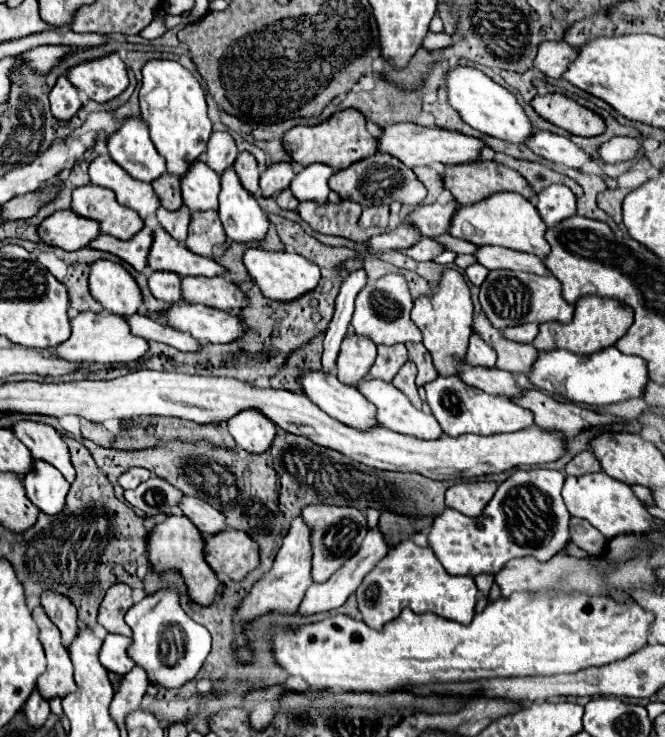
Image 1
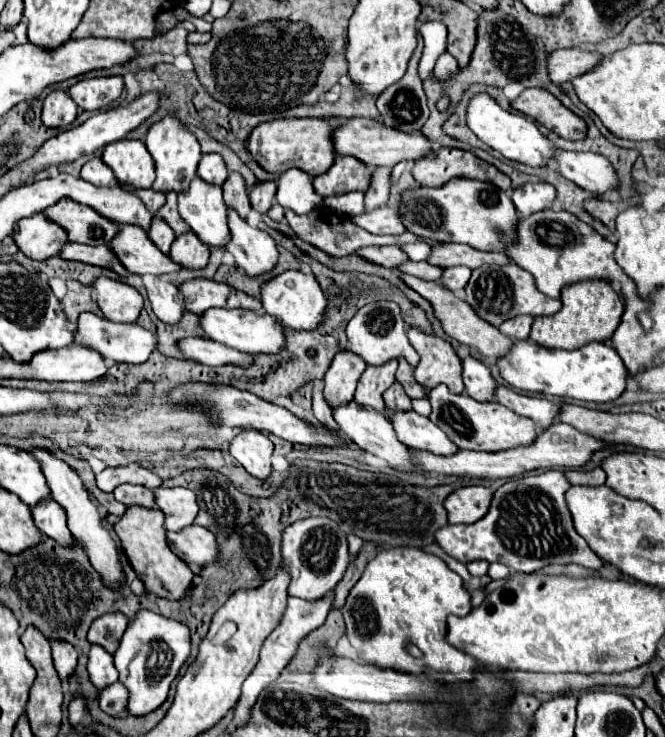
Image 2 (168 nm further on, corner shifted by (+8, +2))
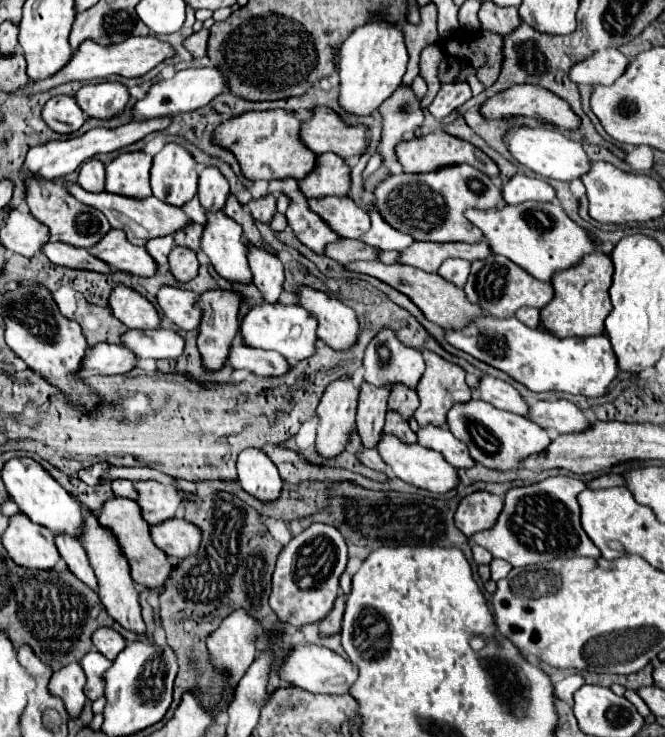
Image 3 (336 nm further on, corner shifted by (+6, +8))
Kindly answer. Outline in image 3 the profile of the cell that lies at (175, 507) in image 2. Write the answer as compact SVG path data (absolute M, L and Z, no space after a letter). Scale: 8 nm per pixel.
M156 480L134 482L134 486L140 492L138 504L142 508L142 516L150 526L174 518L178 514L182 506L182 496L176 486L164 486Z

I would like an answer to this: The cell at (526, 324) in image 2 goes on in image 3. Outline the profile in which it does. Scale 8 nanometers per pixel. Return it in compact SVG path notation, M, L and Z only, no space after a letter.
M520 308L520 310L516 312L516 318L518 318L522 324L526 324L526 326L536 328L538 322L540 322L540 310L536 310L536 308Z

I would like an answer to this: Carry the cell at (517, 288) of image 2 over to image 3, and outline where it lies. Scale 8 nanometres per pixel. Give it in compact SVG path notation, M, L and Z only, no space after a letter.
M490 254L484 260L472 262L472 272L464 286L464 292L470 302L478 304L484 312L488 312L494 318L510 318L522 306L544 308L554 298L552 284L536 280L524 268L520 268L512 260L506 260L504 256L498 256L498 254Z

